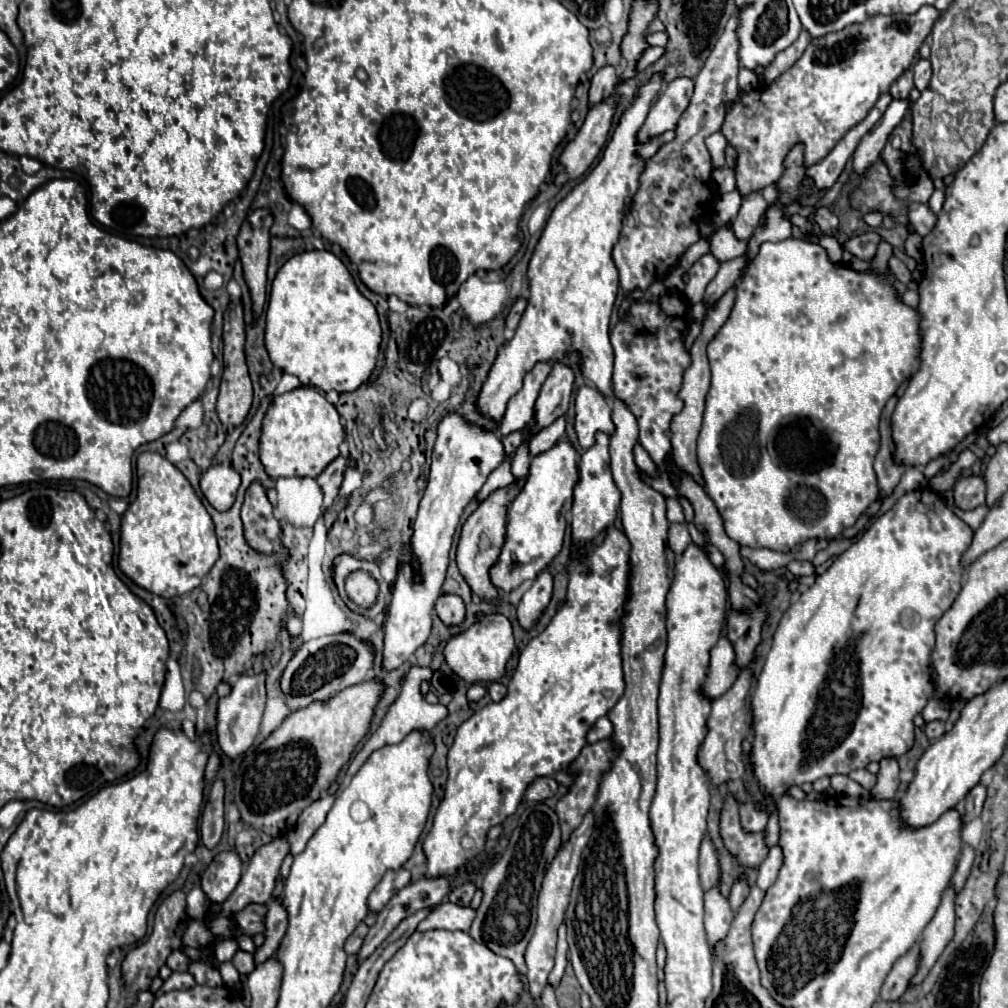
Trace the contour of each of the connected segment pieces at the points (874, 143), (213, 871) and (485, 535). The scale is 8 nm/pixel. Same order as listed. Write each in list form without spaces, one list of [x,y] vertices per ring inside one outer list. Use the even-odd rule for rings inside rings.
[[[892,100],[888,110],[882,114],[882,118],[874,124],[874,128],[860,140],[856,152],[854,152],[854,174],[864,176],[868,166],[878,160],[884,144],[890,138],[890,132],[900,124],[904,114],[910,110],[908,100]]]
[[[220,852],[214,856],[210,866],[202,876],[202,890],[210,902],[224,902],[242,876],[242,860],[240,856],[230,852]]]
[[[520,480],[518,484],[512,484],[508,488],[500,488],[500,490],[492,492],[490,498],[480,502],[480,506],[462,524],[460,542],[458,542],[458,550],[456,550],[456,564],[458,564],[460,574],[464,576],[468,586],[472,588],[472,592],[476,596],[480,596],[482,600],[486,600],[486,602],[492,602],[492,600],[498,598],[498,588],[490,580],[490,568],[498,562],[500,550],[504,546],[508,504],[514,500],[514,496],[520,492],[522,486],[524,486],[524,480]]]

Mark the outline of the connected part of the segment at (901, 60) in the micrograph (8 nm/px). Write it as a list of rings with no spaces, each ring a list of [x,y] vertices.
[[[922,6],[914,14],[892,14],[892,16],[872,16],[862,24],[852,24],[840,32],[826,34],[822,38],[814,38],[802,58],[786,70],[774,84],[766,88],[758,88],[756,92],[742,92],[738,102],[734,102],[726,114],[722,134],[726,136],[728,144],[732,144],[738,152],[736,160],[736,186],[742,196],[750,192],[758,192],[764,186],[774,184],[780,174],[784,172],[784,158],[788,150],[796,142],[804,142],[804,158],[806,166],[820,162],[832,146],[852,128],[856,126],[868,110],[876,104],[880,94],[888,92],[896,78],[908,70],[918,54],[918,48],[932,32],[932,26],[940,12],[934,6]]]

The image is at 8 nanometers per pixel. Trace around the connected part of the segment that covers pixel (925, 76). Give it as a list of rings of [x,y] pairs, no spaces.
[[[918,60],[916,66],[914,66],[914,86],[916,86],[920,92],[928,86],[930,76],[932,76],[930,62],[928,62],[928,60]]]

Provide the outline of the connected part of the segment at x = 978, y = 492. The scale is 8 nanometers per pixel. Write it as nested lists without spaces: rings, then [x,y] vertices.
[[[982,476],[960,478],[954,486],[954,500],[956,500],[956,506],[962,510],[972,510],[984,504],[984,496],[986,496],[986,486]]]

